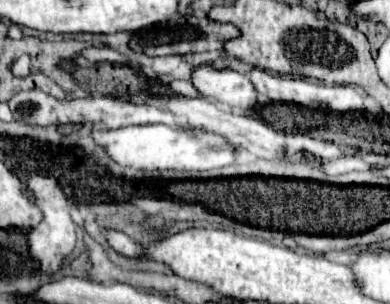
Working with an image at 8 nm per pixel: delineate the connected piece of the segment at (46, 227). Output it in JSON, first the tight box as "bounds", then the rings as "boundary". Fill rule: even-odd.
{"bounds":[28,173,76,273],"boundary":[[[32,173],[28,177],[28,187],[32,189],[32,193],[36,197],[36,205],[42,209],[42,215],[44,215],[42,223],[28,233],[30,253],[40,263],[42,273],[56,273],[62,267],[64,257],[70,255],[74,245],[76,245],[76,225],[74,225],[74,221],[72,221],[72,217],[68,213],[66,193],[60,187],[58,179],[42,175],[42,173]]]}

